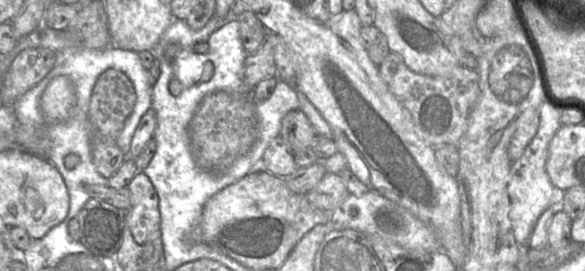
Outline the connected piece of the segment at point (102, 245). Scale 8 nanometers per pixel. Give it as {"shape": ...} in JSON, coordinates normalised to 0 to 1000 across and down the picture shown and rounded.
{"shape":[[[154,731],[128,801],[133,808],[138,849],[138,878],[135,886],[138,900],[161,941],[195,941],[210,889],[214,779],[197,764],[183,738]]]}

